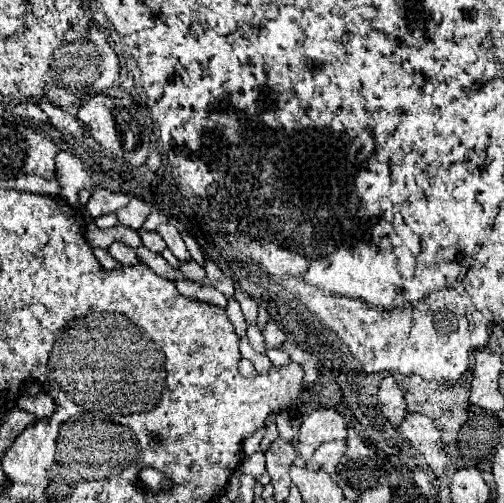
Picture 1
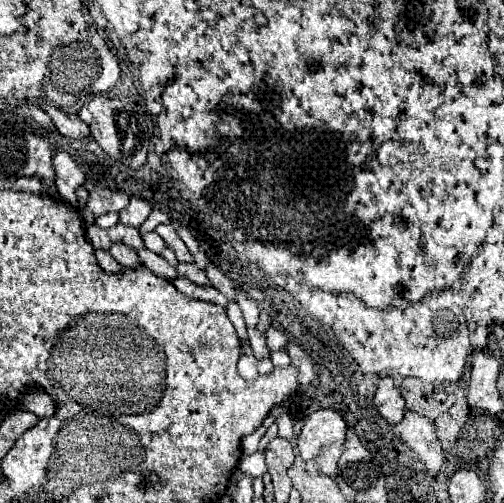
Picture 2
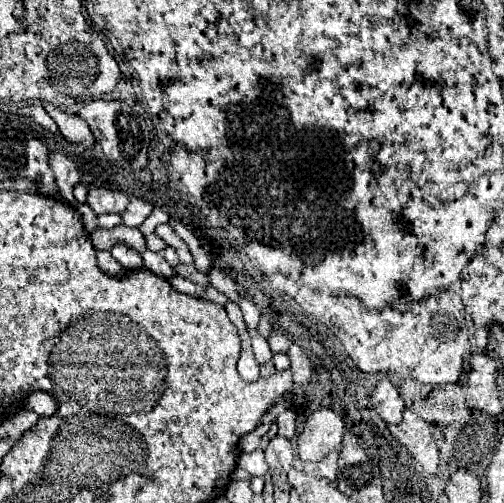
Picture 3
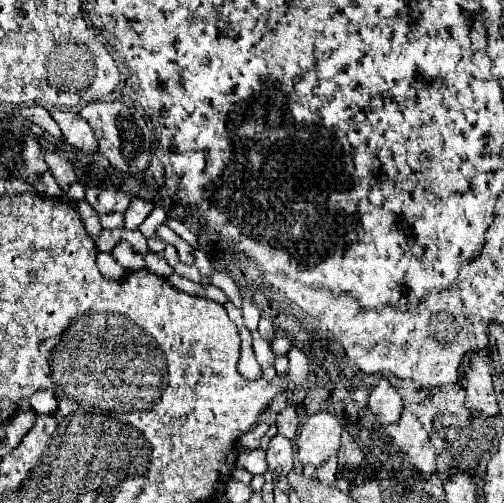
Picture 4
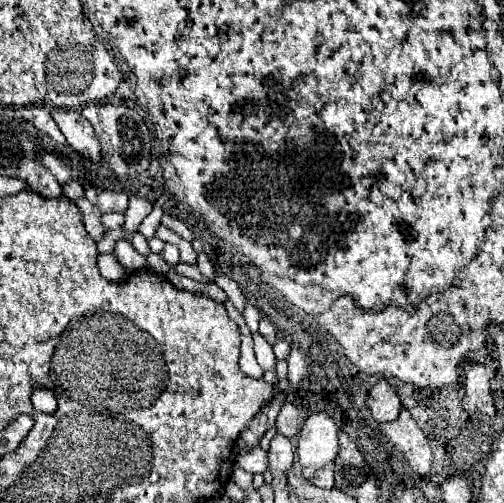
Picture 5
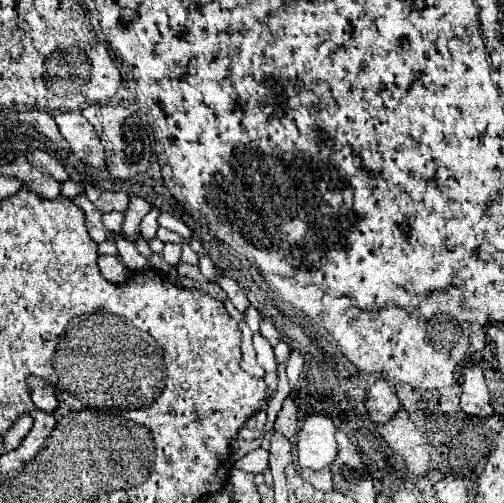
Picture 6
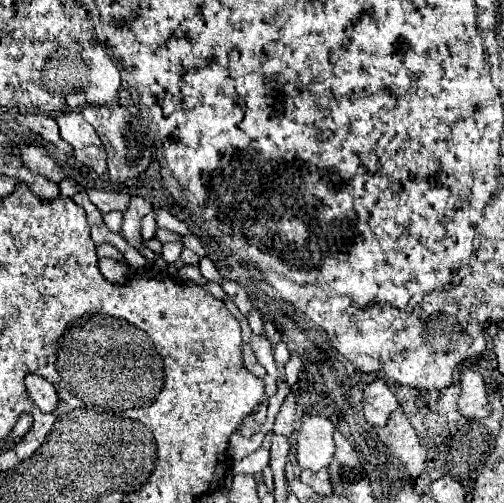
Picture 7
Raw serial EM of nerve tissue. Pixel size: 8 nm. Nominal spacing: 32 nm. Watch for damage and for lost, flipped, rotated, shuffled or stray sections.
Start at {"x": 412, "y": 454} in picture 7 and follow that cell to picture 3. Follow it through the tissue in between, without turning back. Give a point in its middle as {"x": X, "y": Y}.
{"x": 413, "y": 433}

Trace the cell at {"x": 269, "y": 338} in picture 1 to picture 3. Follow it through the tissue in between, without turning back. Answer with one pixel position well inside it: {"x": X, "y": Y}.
{"x": 279, "y": 343}

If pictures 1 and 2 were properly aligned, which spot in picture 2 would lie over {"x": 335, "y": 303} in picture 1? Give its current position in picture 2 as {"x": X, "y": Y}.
{"x": 335, "y": 303}

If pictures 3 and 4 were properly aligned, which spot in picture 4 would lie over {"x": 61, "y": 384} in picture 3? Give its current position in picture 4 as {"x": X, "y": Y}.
{"x": 61, "y": 384}

